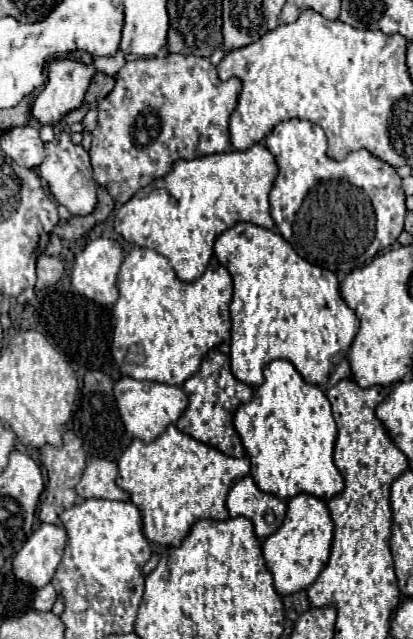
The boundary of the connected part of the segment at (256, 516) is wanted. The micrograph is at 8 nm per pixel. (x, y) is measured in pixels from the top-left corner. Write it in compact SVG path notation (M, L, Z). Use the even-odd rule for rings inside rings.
M247 475L241 481L237 481L231 489L231 493L227 495L227 509L231 517L247 517L253 521L255 525L255 533L259 539L267 539L271 533L275 533L283 519L285 519L285 511L287 511L287 503L271 493L263 493L255 481ZM273 509L275 511L275 525L267 525L265 523L265 511Z

